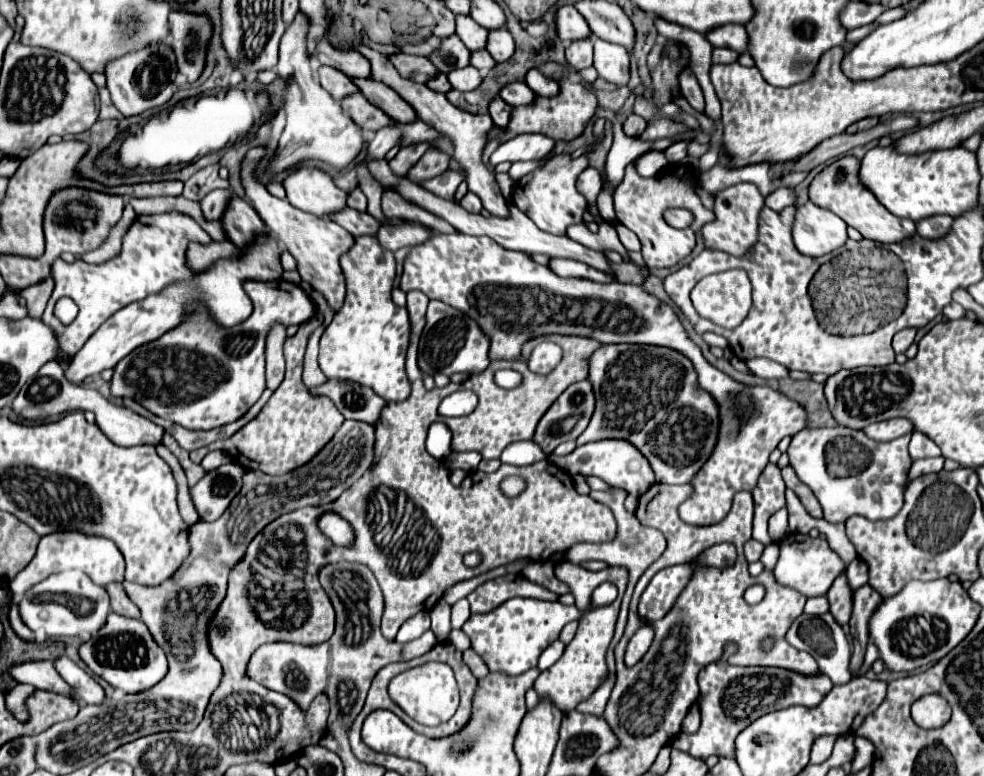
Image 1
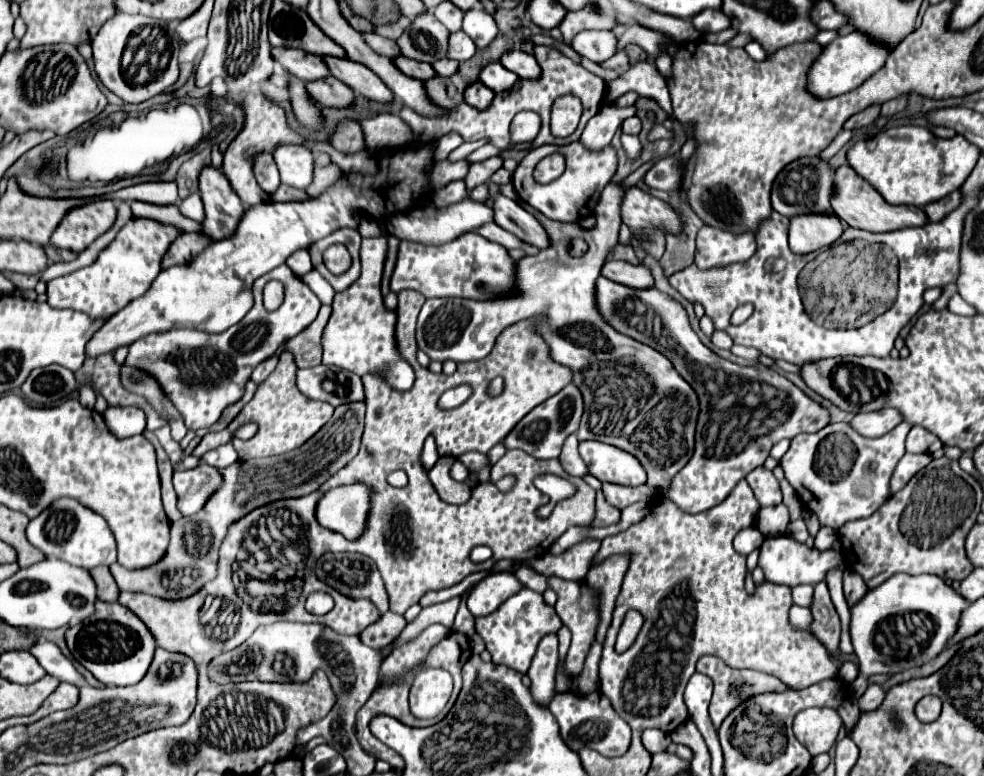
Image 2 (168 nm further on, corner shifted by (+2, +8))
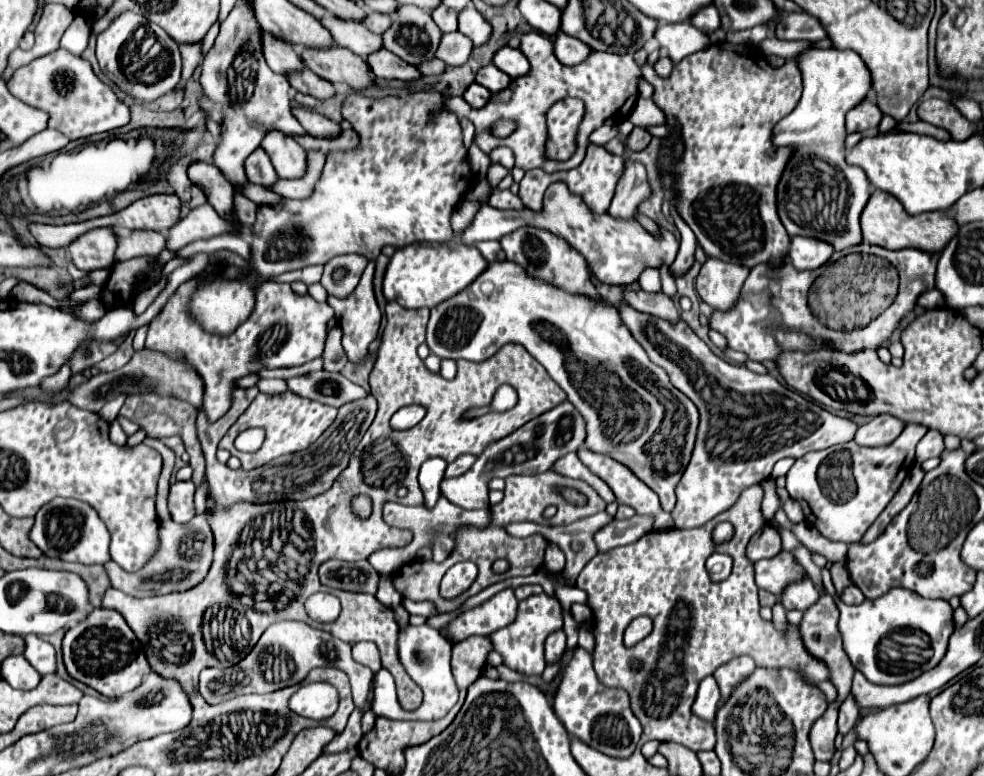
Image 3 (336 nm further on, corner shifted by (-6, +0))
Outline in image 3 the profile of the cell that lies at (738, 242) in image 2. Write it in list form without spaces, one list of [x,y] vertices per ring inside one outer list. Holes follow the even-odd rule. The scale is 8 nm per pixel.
[[[708,259],[696,277],[698,295],[712,309],[730,311],[740,297],[740,289],[748,273],[750,271],[746,267],[740,267],[736,263]]]

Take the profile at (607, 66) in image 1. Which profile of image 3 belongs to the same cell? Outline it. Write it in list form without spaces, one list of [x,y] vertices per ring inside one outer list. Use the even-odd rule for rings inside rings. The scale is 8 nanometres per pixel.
[[[558,31],[554,37],[554,55],[562,65],[576,65],[590,55],[590,47],[584,47],[580,39],[572,39],[570,35]]]

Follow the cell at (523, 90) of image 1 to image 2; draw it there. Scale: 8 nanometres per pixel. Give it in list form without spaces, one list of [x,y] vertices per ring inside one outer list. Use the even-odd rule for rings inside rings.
[[[490,63],[480,73],[480,81],[484,85],[488,85],[496,93],[504,93],[504,91],[508,91],[508,87],[512,87],[512,83],[518,81],[518,75],[508,71],[508,69],[504,69],[502,63]]]

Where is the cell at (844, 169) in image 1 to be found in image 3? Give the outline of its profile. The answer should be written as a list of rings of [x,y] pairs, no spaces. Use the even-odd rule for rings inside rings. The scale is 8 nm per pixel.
[[[886,191],[872,193],[872,199],[868,201],[860,221],[862,221],[864,239],[870,245],[878,245],[878,247],[884,247],[890,251],[912,247],[912,249],[920,249],[926,253],[940,253],[946,247],[946,243],[960,229],[960,225],[956,223],[954,217],[950,217],[948,211],[930,211],[930,213],[920,213],[920,215],[908,215],[904,211],[902,203]]]

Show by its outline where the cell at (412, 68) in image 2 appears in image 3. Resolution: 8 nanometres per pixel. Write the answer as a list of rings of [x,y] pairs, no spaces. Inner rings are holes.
[[[378,49],[372,55],[368,55],[368,67],[376,77],[382,79],[400,79],[400,81],[410,81],[418,79],[420,71],[416,71],[414,65],[404,63],[400,57],[388,53],[386,49]]]

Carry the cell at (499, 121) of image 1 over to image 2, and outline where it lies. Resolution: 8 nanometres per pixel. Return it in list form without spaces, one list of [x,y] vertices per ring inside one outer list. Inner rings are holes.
[[[476,81],[476,83],[472,83],[472,87],[468,87],[468,91],[464,93],[464,99],[468,105],[484,111],[490,107],[494,95],[496,93],[492,93],[492,89],[488,89],[482,81]]]

